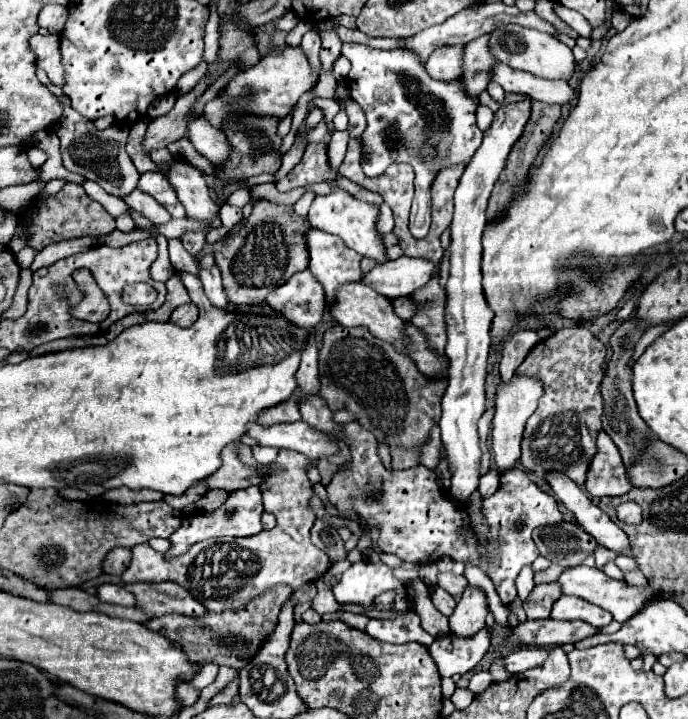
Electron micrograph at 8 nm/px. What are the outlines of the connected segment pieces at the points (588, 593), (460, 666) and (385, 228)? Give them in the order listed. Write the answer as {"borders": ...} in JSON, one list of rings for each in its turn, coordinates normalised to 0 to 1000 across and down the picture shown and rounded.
{"borders":[[[[833,787],[833,790],[824,790],[815,801],[813,801],[813,815],[818,821],[818,826],[836,826],[882,851],[891,854],[891,860],[897,865],[908,865],[914,862],[923,851],[929,851],[935,846],[935,840],[940,834],[949,834],[949,832],[958,832],[958,826],[949,821],[949,818],[926,818],[926,815],[914,815],[911,809],[900,809],[900,807],[891,807],[885,804],[882,798],[876,798],[871,790],[856,790],[856,787]]],[[[696,876],[685,887],[656,885],[656,890],[632,890],[626,896],[626,912],[641,940],[679,937],[693,926],[711,901],[708,876]]],[[[563,284],[551,287],[551,300],[548,300],[545,317],[548,317],[548,323],[568,323],[571,320],[571,298]]]]}

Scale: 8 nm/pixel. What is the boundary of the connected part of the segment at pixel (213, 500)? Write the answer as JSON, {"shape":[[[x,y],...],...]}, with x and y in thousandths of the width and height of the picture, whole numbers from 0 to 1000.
{"shape":[[[321,680],[301,682],[301,687],[295,687],[295,693],[289,693],[286,707],[289,709],[313,709],[327,700],[330,687],[330,683]]]}

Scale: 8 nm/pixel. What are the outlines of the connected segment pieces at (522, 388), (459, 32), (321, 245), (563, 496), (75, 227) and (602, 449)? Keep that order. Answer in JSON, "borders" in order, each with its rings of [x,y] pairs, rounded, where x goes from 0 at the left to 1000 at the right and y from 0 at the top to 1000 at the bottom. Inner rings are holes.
{"borders":[[[[746,526],[740,534],[725,534],[722,537],[722,570],[717,581],[717,601],[714,601],[714,618],[717,618],[717,631],[719,631],[719,645],[725,654],[725,662],[734,659],[734,654],[743,654],[754,637],[757,637],[757,612],[760,612],[760,592],[766,581],[775,576],[781,567],[781,556],[789,548],[786,531],[778,526]]],[[[705,3],[705,6],[699,6],[699,8],[690,11],[690,14],[670,14],[667,19],[650,25],[650,31],[644,31],[644,33],[626,36],[626,39],[621,39],[621,42],[603,47],[603,50],[586,53],[586,56],[583,56],[583,67],[609,75],[609,81],[615,81],[615,86],[621,86],[621,81],[624,81],[624,78],[629,75],[629,70],[635,70],[638,64],[673,64],[673,61],[679,61],[679,58],[685,58],[685,56],[690,56],[690,53],[696,53],[696,50],[714,45],[714,42],[722,39],[725,33],[737,33],[737,31],[746,31],[746,33],[754,33],[754,36],[766,36],[766,39],[778,39],[778,42],[786,42],[786,45],[795,45],[795,47],[810,50],[807,42],[804,42],[795,31],[789,31],[778,17],[760,19],[760,17],[751,14],[751,8],[734,8],[731,3]]],[[[449,317],[443,323],[443,339],[449,350],[449,378],[469,395],[478,414],[484,414],[484,406],[496,395],[525,387],[525,356],[507,342],[499,342],[496,331]]],[[[798,656],[792,659],[795,673],[807,684],[807,690],[821,701],[824,709],[830,709],[839,720],[839,726],[879,762],[906,771],[911,768],[914,748],[911,743],[882,718],[871,704],[859,698],[859,693],[836,673],[830,665],[818,662],[818,656]]],[[[97,253],[89,267],[71,273],[63,278],[51,292],[48,292],[48,323],[42,328],[42,342],[60,348],[68,339],[97,334],[97,331],[112,331],[112,328],[147,330],[161,325],[169,318],[169,306],[144,281],[129,275],[118,256]],[[147,314],[147,317],[144,317]],[[103,320],[103,323],[100,323]]],[[[876,598],[868,604],[868,631],[853,654],[850,682],[859,690],[903,690],[917,682],[917,670],[908,659],[908,648],[900,637],[900,626]]]]}

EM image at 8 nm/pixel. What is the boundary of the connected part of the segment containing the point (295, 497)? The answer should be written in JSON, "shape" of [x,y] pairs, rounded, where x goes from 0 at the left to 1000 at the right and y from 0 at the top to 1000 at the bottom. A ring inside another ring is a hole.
{"shape":[[[339,615],[336,620],[344,623],[347,640],[356,648],[379,654],[382,670],[376,679],[382,684],[384,711],[403,718],[403,732],[397,737],[382,737],[365,748],[304,748],[278,759],[272,771],[249,779],[240,779],[234,768],[225,768],[217,757],[202,757],[190,762],[190,784],[176,798],[176,807],[182,812],[254,809],[275,821],[278,829],[298,843],[298,848],[324,851],[356,843],[365,832],[394,821],[403,812],[417,812],[426,821],[435,821],[440,812],[455,809],[455,801],[461,807],[475,798],[481,779],[449,751],[449,737],[458,726],[458,715],[446,704],[455,687],[443,654],[449,637],[426,626],[408,626],[397,645],[382,648],[368,637],[362,620],[350,615]]]}

